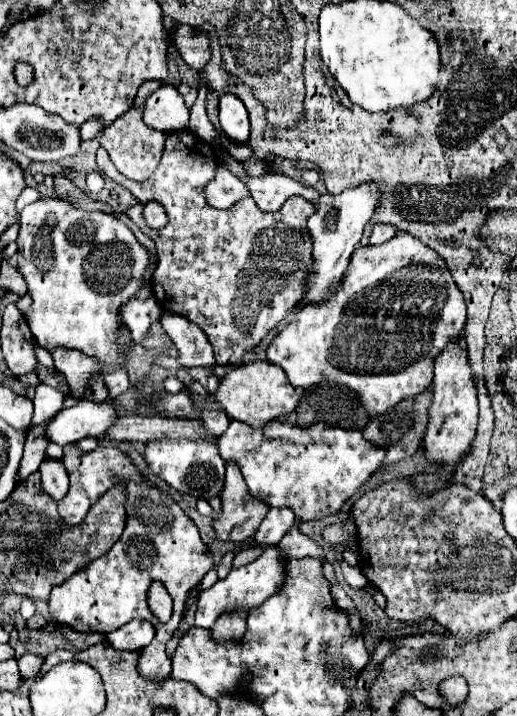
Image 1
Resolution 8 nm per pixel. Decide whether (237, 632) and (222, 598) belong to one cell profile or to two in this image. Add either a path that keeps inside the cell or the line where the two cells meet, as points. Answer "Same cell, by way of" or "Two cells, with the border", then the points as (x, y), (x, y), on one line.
Two cells, with the border (211, 629), (213, 627), (213, 624), (215, 623), (215, 620), (222, 613), (233, 612), (235, 610), (241, 609), (248, 611)

